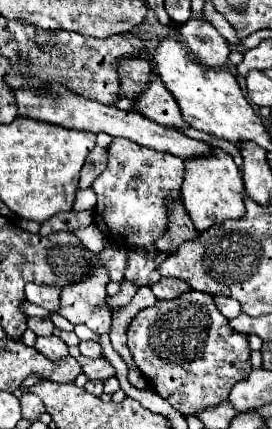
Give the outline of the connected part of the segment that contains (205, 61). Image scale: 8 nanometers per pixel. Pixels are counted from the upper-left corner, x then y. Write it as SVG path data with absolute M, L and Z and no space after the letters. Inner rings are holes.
M192 17L180 27L180 37L182 43L206 67L222 67L230 55L226 39L206 19Z

